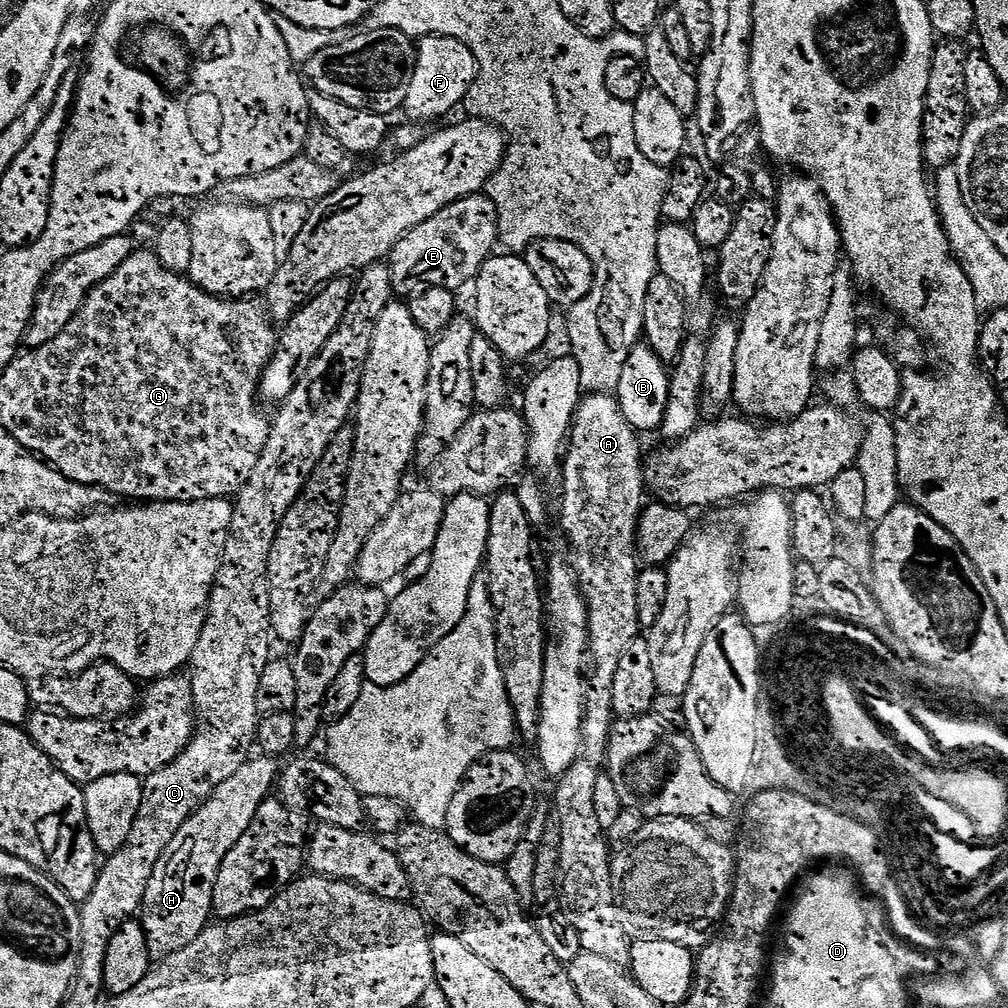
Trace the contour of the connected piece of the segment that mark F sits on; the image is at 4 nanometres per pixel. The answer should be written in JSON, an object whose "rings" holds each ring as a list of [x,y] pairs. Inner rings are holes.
{"rings":[[[421,36],[416,44],[416,65],[406,90],[403,115],[417,125],[425,126],[431,120],[459,109],[480,74],[474,54],[462,42],[445,36]]]}

